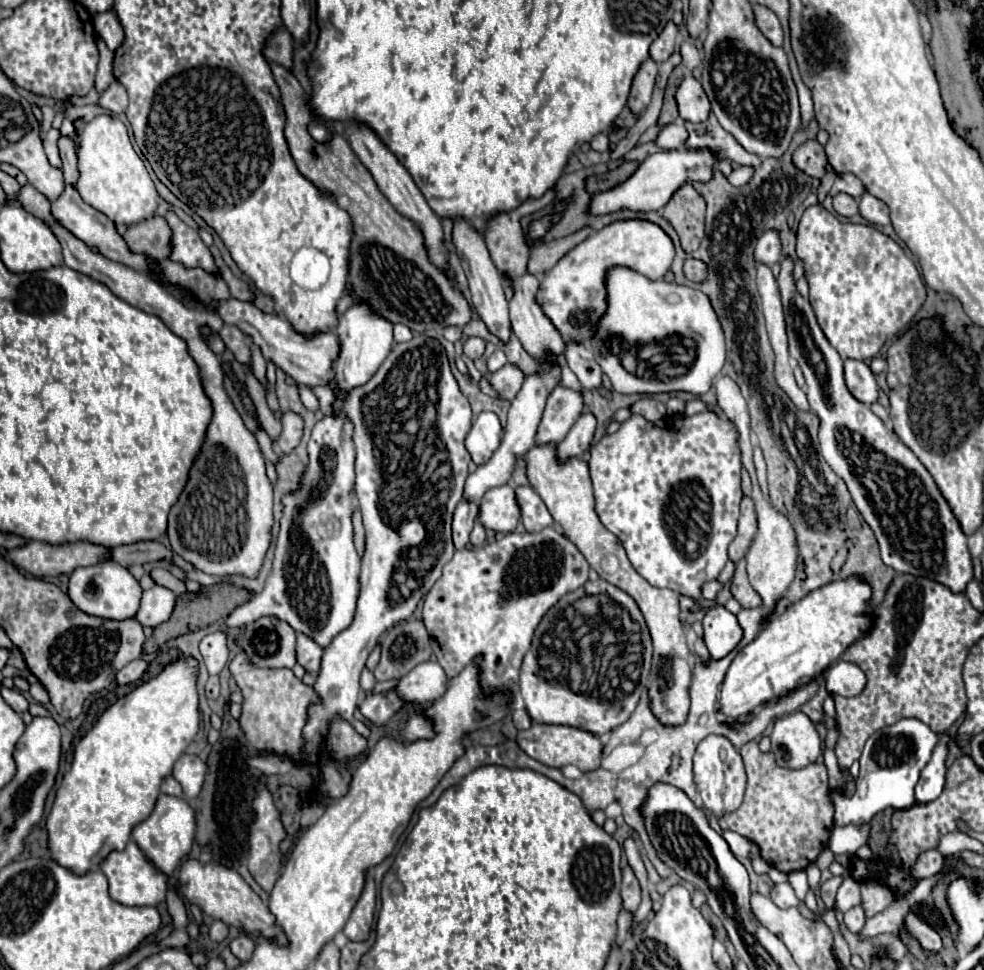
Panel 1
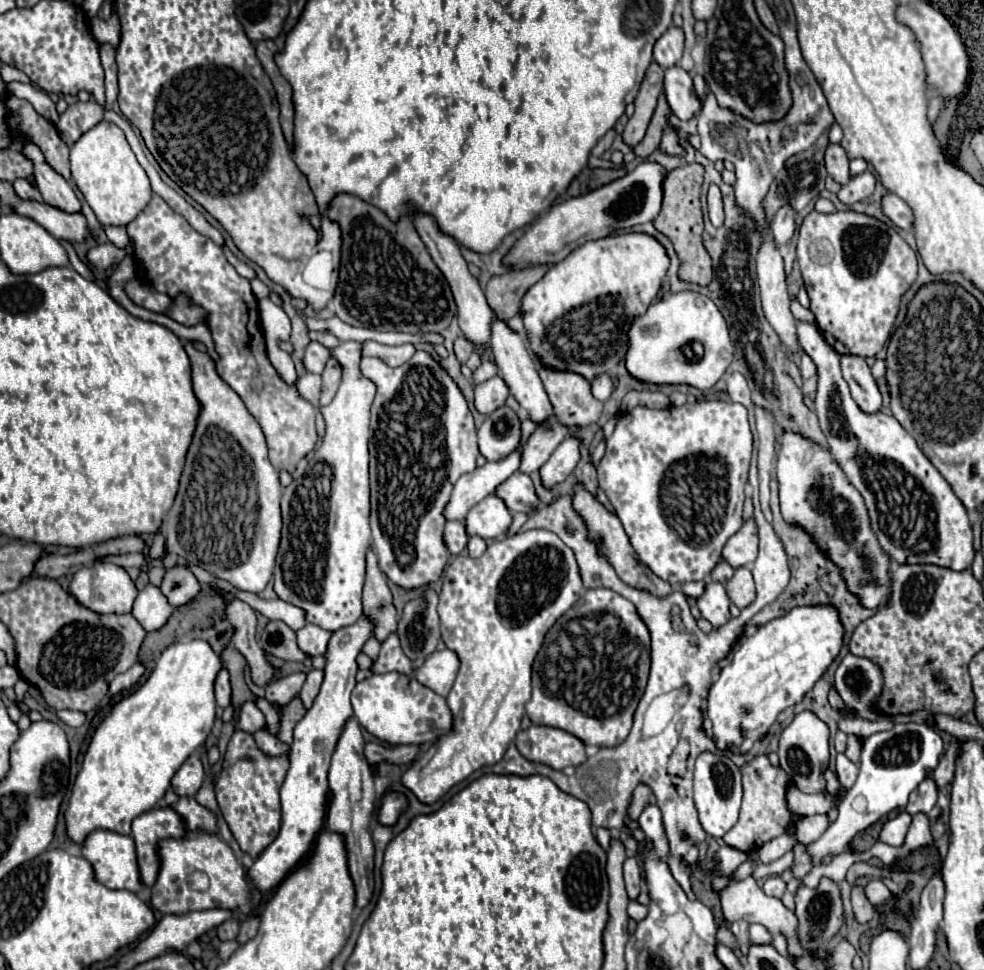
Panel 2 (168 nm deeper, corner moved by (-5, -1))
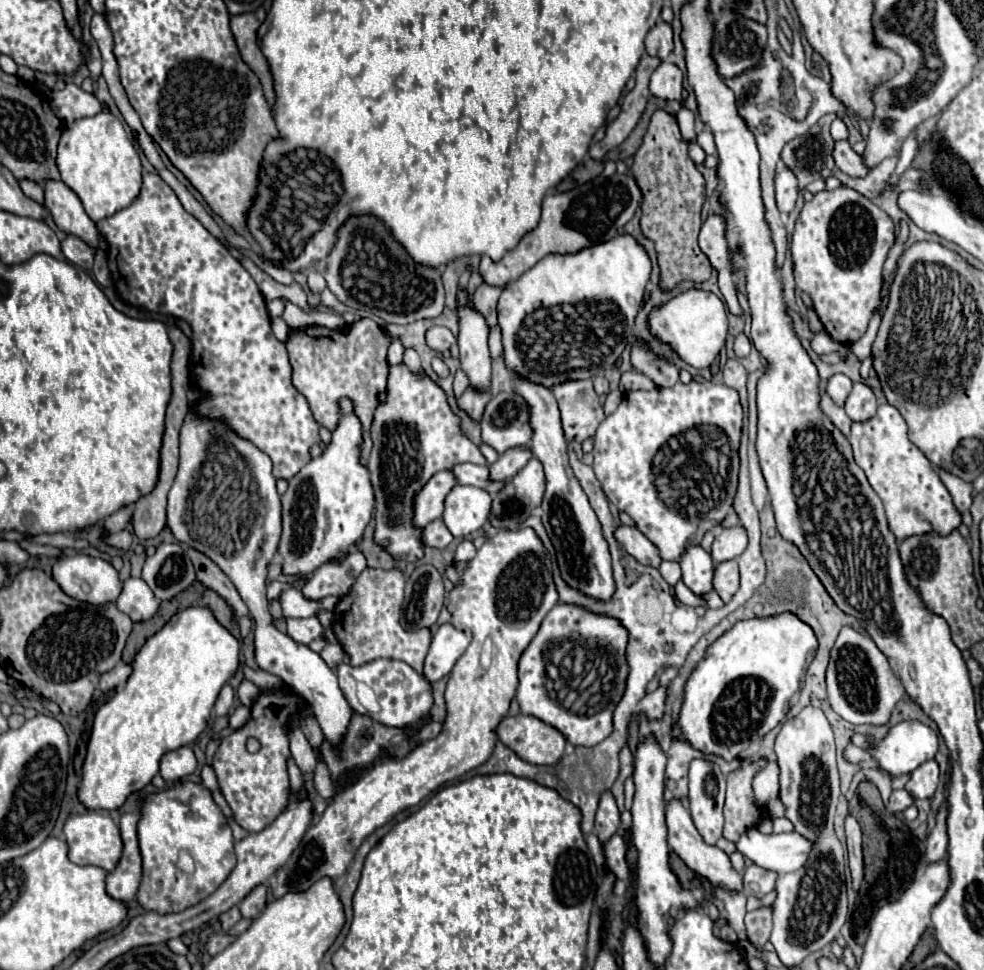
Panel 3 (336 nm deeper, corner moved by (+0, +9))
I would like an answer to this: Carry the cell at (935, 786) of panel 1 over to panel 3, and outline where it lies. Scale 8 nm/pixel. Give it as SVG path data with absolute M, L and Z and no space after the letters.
M901 788L901 790L895 790L891 794L891 800L887 804L887 810L889 812L901 812L901 810L905 810L911 804L913 804L913 796L905 788Z

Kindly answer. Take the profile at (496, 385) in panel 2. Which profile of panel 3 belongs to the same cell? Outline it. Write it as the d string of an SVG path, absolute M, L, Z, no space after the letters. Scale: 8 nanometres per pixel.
M469 386L461 396L459 396L459 408L463 408L473 420L481 420L485 404L491 400L491 390L477 390Z

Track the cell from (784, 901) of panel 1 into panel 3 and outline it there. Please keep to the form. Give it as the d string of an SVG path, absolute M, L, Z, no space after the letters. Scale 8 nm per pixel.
M747 864L743 872L743 892L745 896L763 896L775 888L777 872L765 870L757 864Z

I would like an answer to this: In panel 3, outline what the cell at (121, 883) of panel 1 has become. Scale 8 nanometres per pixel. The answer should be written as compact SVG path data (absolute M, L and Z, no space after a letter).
M85 812L79 816L69 816L65 822L65 840L69 846L69 860L79 866L97 866L107 872L113 872L123 854L123 840L119 826L109 816L109 812Z

